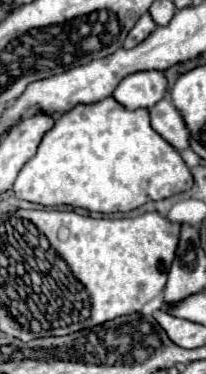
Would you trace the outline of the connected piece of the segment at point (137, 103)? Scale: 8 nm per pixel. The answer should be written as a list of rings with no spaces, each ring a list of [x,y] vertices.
[[[138,71],[128,75],[112,93],[112,97],[126,109],[152,109],[168,89],[166,75],[162,71]]]

